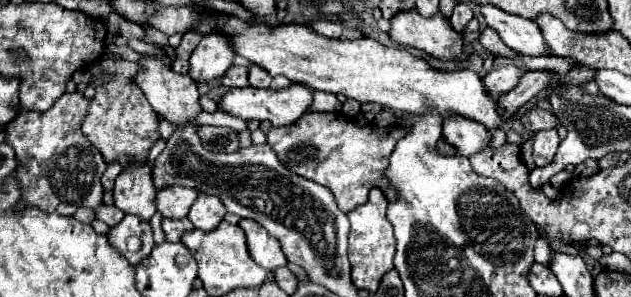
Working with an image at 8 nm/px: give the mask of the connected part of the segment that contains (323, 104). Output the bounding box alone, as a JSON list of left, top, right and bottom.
[309,91,341,113]

